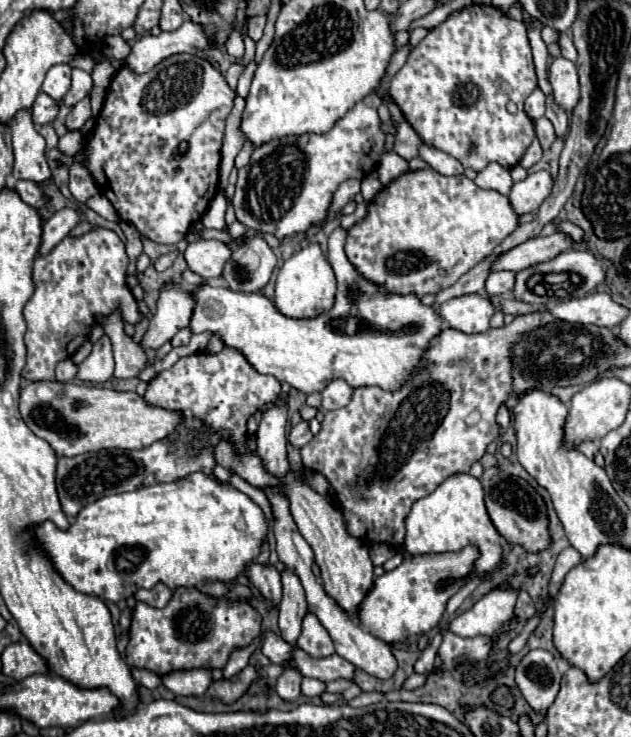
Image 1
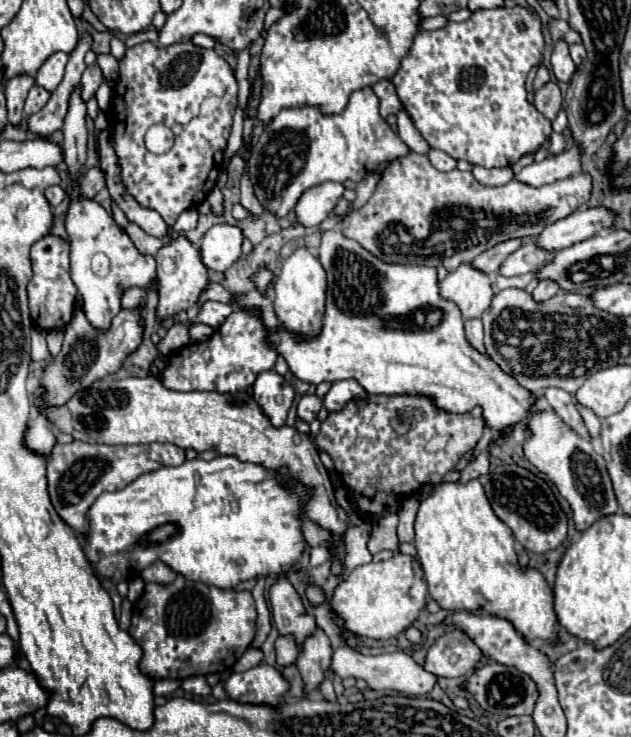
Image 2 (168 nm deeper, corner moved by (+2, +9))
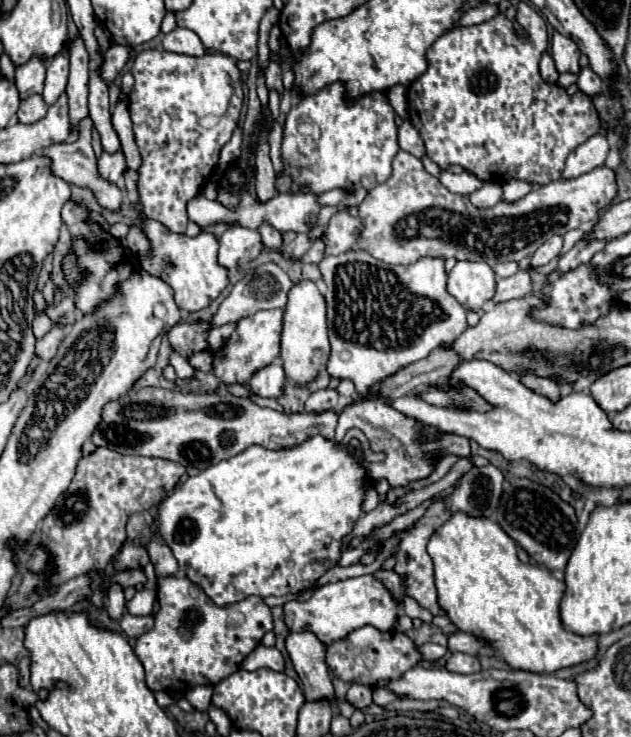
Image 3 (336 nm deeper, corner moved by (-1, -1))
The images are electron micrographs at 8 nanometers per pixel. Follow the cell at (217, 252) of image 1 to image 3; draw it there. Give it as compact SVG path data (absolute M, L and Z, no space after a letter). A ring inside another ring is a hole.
M228 227L220 237L218 263L226 269L238 269L254 261L262 251L262 239L258 231L246 227Z

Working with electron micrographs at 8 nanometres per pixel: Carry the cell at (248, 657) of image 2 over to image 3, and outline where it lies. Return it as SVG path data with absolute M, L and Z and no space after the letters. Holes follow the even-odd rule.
M258 645L242 663L246 671L256 671L262 667L268 667L272 671L284 671L284 657L276 647L264 647Z

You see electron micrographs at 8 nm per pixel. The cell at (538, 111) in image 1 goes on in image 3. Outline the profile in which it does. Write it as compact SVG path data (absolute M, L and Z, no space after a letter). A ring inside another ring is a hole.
M548 51L542 55L542 61L540 61L540 75L542 75L544 81L548 81L548 83L556 83L558 75L560 75L558 69L556 69L556 65L554 65L554 59L550 57Z

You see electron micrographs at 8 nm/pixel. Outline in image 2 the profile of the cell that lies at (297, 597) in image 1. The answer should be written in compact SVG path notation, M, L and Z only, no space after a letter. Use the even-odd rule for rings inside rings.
M279 635L277 643L275 643L275 653L277 653L277 665L293 665L297 661L299 649L297 649L297 641L291 635Z

